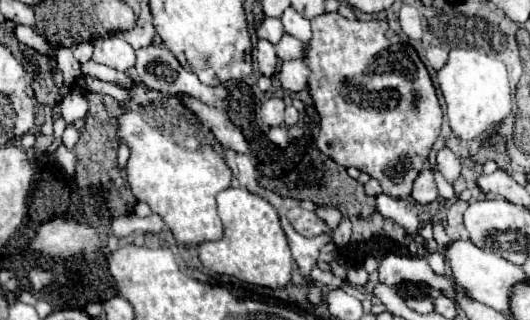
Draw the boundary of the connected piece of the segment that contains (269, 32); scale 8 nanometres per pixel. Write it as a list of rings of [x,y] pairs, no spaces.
[[[265,17],[261,21],[261,25],[257,25],[257,37],[259,39],[265,39],[265,41],[271,41],[273,45],[283,37],[285,29],[283,29],[283,23],[279,19],[273,19],[273,17]]]

